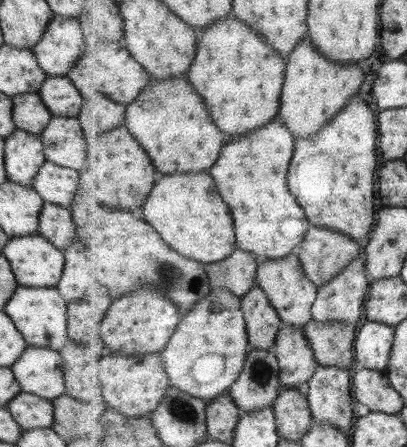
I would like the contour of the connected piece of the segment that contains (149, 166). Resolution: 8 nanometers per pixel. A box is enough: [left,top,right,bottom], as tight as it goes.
[77,128,157,212]

